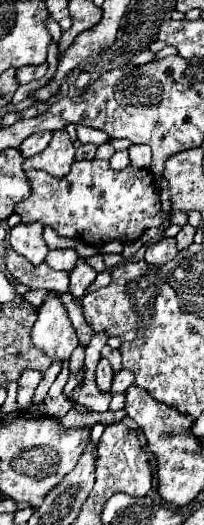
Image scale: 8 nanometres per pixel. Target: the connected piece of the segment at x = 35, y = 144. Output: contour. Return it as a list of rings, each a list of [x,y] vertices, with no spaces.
[[[38,131],[38,133],[30,135],[30,137],[26,137],[24,143],[20,145],[20,153],[24,157],[32,157],[32,155],[44,151],[44,147],[50,143],[52,135],[54,135],[54,131]]]

